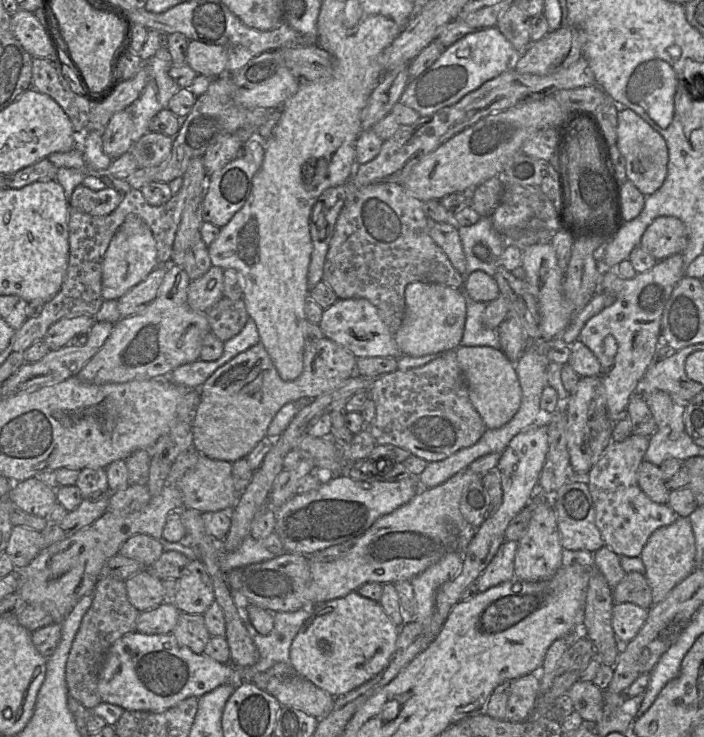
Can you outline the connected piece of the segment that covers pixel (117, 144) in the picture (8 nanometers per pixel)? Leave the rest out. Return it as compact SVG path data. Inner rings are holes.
M128 111L115 113L102 134L102 147L105 154L112 159L117 159L127 153L133 144L133 130L134 122Z

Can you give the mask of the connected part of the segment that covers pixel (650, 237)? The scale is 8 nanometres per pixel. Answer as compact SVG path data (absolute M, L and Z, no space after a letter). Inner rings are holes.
M661 216L653 220L643 233L639 244L656 261L682 253L687 245L687 227L673 216Z

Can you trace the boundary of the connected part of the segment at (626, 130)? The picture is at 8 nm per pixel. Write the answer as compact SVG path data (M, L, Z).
M619 107L617 115L617 147L625 159L626 178L644 196L655 193L667 175L668 148L663 136L642 117L627 107Z

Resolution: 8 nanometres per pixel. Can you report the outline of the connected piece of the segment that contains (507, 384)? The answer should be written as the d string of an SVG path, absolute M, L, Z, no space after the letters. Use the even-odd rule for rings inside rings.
M459 346L456 354L467 383L469 399L487 429L504 426L513 418L521 405L522 390L515 363L511 362L500 349L487 346Z

